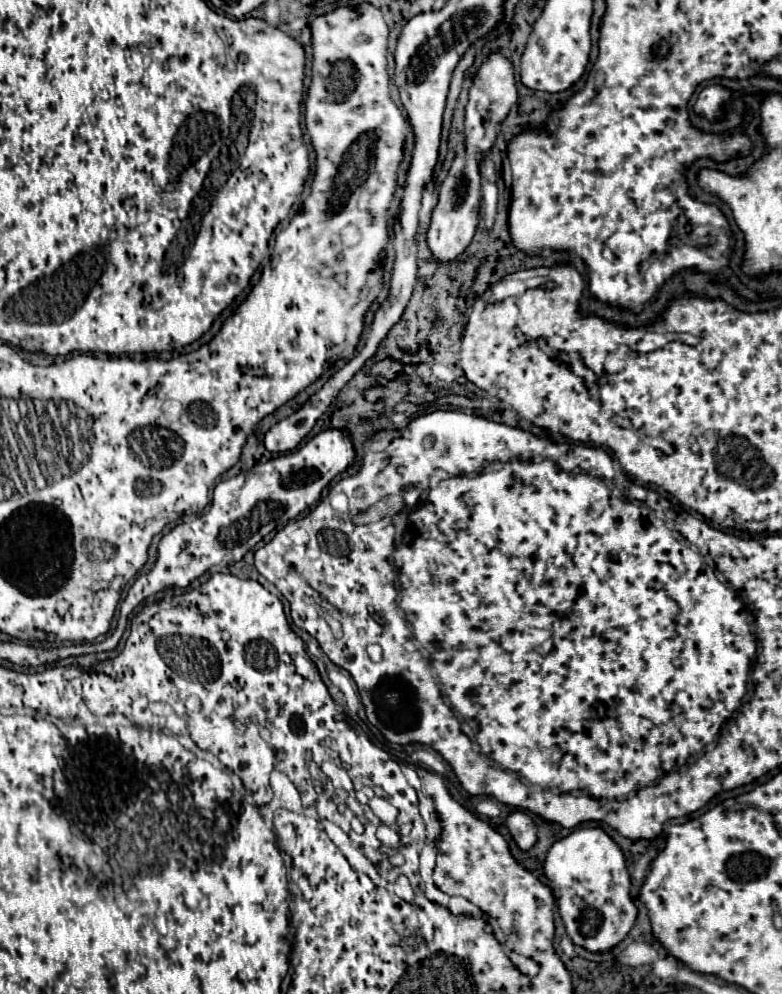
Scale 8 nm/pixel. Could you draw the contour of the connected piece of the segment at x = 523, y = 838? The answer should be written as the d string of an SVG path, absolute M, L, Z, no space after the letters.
M520 810L512 812L506 818L506 828L512 834L514 842L518 844L520 850L530 850L536 842L536 826L532 822L532 818Z

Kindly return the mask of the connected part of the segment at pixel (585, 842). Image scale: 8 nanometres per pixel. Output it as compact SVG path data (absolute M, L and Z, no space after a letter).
M578 828L554 842L544 860L544 874L556 886L558 912L576 946L606 954L628 936L638 912L630 898L630 874L622 850L604 830Z

